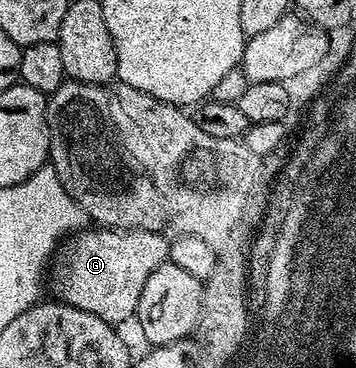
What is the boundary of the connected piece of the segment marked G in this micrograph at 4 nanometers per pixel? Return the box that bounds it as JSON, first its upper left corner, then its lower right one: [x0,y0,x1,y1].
[54,226,169,326]

